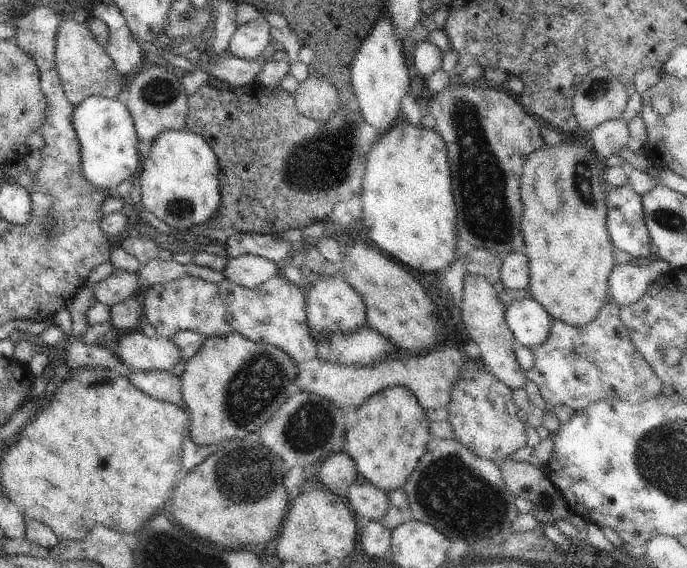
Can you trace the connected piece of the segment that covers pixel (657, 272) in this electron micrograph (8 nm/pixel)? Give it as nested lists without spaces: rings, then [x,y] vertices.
[[[662,259],[650,266],[616,262],[609,276],[609,300],[622,307],[635,303],[647,292],[648,284],[668,270],[670,264]]]

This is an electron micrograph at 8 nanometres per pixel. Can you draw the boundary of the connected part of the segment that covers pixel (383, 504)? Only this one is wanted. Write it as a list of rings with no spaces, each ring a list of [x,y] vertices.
[[[355,482],[342,496],[350,502],[352,512],[369,521],[380,521],[391,508],[388,492],[370,482]]]

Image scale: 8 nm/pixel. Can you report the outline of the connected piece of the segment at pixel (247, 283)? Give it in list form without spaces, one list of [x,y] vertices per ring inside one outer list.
[[[258,255],[230,257],[222,274],[229,281],[244,288],[253,289],[274,275],[282,273],[282,266]]]

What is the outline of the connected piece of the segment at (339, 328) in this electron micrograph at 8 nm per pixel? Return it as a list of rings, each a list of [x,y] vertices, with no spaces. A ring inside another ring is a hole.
[[[342,276],[316,279],[305,295],[305,307],[309,332],[323,333],[324,329],[332,332],[349,333],[356,327],[366,326],[365,304],[362,297],[347,283]]]

